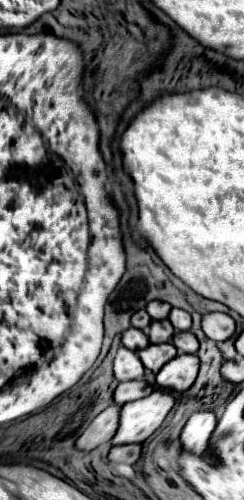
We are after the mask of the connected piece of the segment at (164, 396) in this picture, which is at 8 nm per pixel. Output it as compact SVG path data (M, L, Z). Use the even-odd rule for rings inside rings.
M155 388L153 394L135 402L127 402L121 408L121 424L111 442L115 446L145 442L151 434L159 430L159 426L171 412L173 404L175 398L165 388Z

